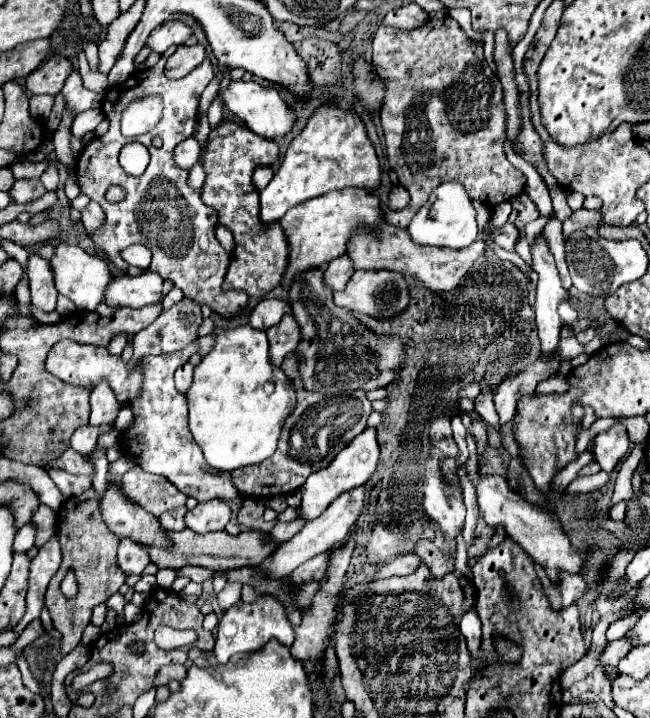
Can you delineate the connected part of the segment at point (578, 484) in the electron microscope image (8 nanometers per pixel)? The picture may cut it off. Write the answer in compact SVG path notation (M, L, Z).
M598 472L594 476L578 476L568 488L566 492L568 494L586 494L586 492L594 492L594 490L600 490L604 484L608 482L608 474L606 472Z

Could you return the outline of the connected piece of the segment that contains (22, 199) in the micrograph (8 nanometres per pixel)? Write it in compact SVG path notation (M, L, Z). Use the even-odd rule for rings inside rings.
M14 180L12 188L8 190L16 204L28 204L32 200L38 200L44 192L46 188L42 186L40 180Z

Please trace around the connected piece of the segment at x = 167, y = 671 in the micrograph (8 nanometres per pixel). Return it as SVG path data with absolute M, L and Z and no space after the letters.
M178 664L178 666L164 666L156 678L154 678L154 688L158 686L166 686L170 680L182 680L186 676L186 666L184 664Z

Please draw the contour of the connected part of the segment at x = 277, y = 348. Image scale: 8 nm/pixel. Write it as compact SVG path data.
M284 314L284 320L268 328L266 334L270 342L270 358L276 366L280 366L284 356L294 352L296 344L300 344L300 326L296 324L296 318L292 314Z

